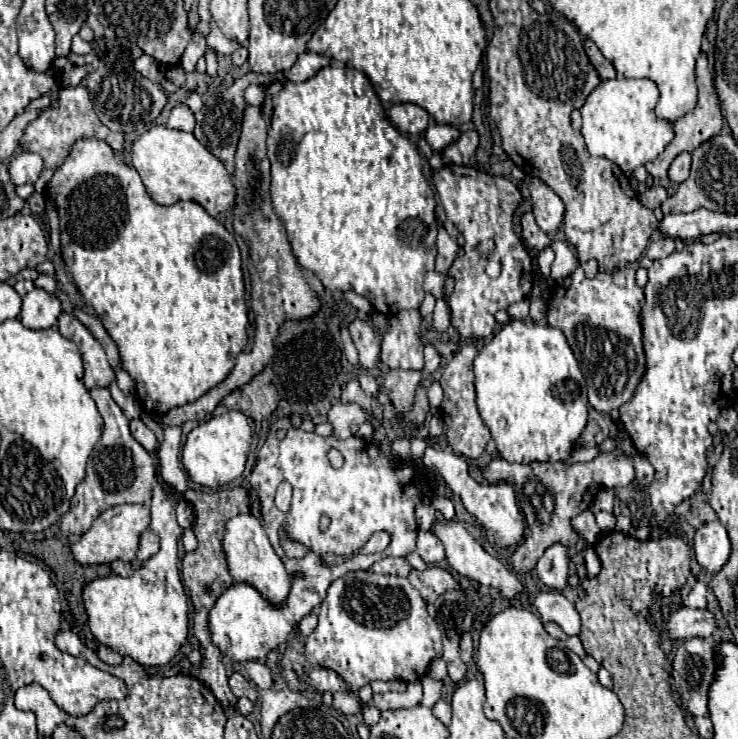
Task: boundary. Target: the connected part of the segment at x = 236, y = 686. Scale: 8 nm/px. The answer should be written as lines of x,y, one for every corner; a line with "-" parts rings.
235,672
235,674
231,674
231,678
229,678
229,688
231,688
231,692
237,696
237,698
241,698
241,696
247,696
249,700
257,700
257,690
239,674
239,672

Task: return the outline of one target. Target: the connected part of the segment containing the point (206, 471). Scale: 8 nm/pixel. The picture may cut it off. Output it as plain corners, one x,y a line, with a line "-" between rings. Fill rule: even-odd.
229,410
221,416
213,416
211,420
195,426
187,434
181,458
193,482
207,488
221,488
243,474
249,446
251,446
251,428
245,414
239,410

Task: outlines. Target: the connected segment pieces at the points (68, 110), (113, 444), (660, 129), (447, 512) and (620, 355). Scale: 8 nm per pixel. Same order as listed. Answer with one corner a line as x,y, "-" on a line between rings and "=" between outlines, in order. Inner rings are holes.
75,86
75,88
63,88
59,92
59,106
57,108
49,108
43,110
41,116
37,120
33,120
27,128
25,134
21,138
21,146
27,152
37,152
43,158
43,171
34,184
35,191
43,193
47,187
53,172
65,162
73,142
77,142
79,138
97,138
107,142
115,152
123,150
123,134
121,132
111,132
107,126
103,126
99,122
99,118
95,116
93,108
91,108
91,100
89,100
89,92
85,86
=
93,388
91,396
93,396
103,420
105,420
103,436
101,436
99,444
95,446
93,456
87,462
87,476
77,486
71,510
59,520
59,528
63,532
71,532
77,536
85,534
91,528
93,520
111,506
117,506
117,504
149,504
153,484
157,482
157,470
155,470
153,458
131,436
129,420
121,412
121,408
115,404
109,390
107,388
=
617,76
613,80
601,80
581,106
581,136
589,154
615,162
625,174
657,158
673,140
673,124
659,120
653,112
657,100
657,84
647,78
633,80
=
435,498
433,500
433,506
435,510
439,510
447,520
455,518
455,510
453,510
453,502
449,498
=
633,262
613,274
599,272
593,280
587,280
579,266
573,272
573,282
567,287
559,286
547,304
549,324
563,330
587,380
589,404
605,414
631,400
645,372
641,328
641,306
645,296
635,284
637,268
639,264

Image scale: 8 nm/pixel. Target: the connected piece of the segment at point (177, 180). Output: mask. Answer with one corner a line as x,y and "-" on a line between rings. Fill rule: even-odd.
153,126
131,144
129,166
139,172
147,194
161,206
171,206
179,200
193,200
211,216
219,216
229,212
235,204
235,186
225,166
211,156
211,152
207,152
193,134
171,130
167,126

